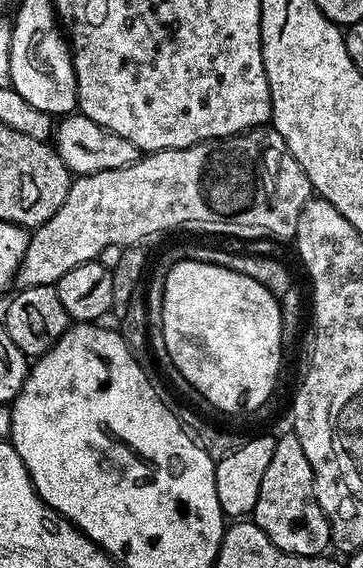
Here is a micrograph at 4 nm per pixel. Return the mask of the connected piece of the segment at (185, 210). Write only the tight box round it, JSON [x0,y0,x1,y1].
[16,128,312,287]

